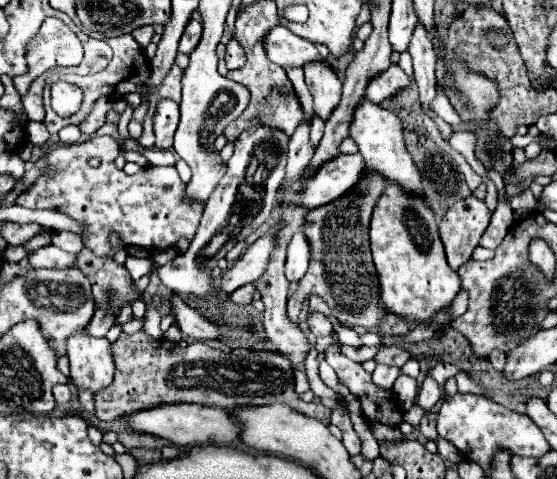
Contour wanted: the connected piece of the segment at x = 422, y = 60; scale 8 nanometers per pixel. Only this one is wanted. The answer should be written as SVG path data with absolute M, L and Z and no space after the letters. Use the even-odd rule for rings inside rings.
M418 21L414 31L412 31L412 43L408 47L408 53L412 55L412 63L414 63L414 79L418 83L418 91L420 91L420 103L424 107L424 113L436 123L436 127L440 129L442 137L448 141L450 135L454 133L452 127L442 121L432 109L430 103L434 101L436 93L438 93L438 85L436 85L436 77L434 77L434 67L436 67L436 55L432 49L432 41L428 37L426 27Z

